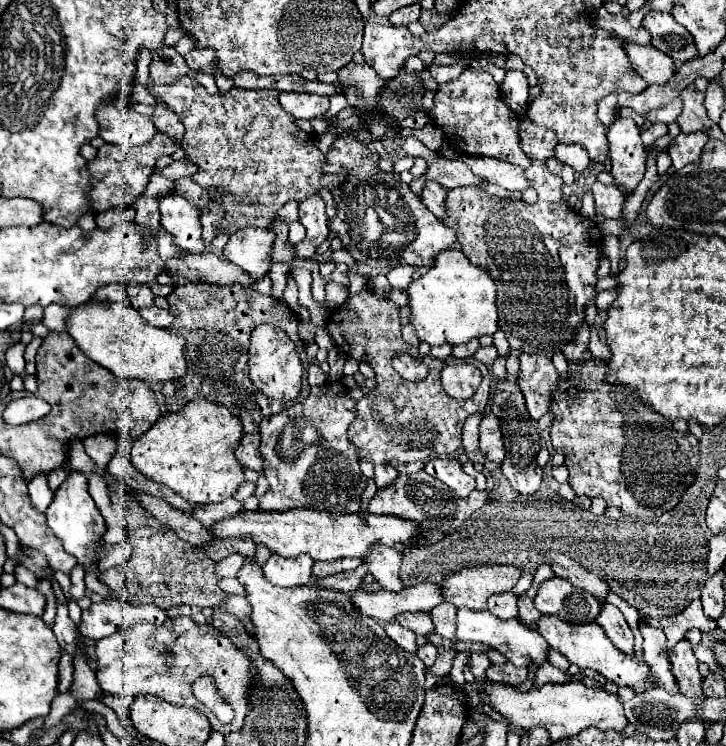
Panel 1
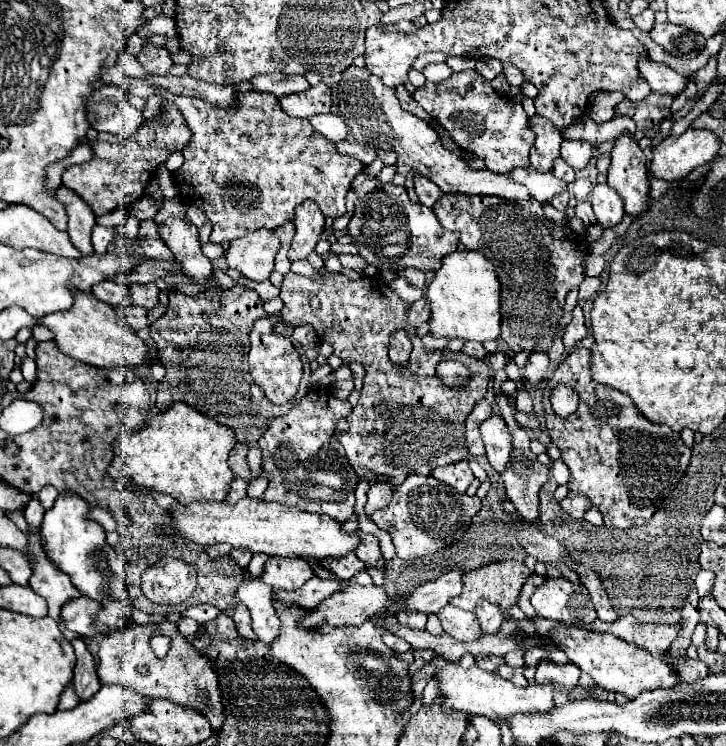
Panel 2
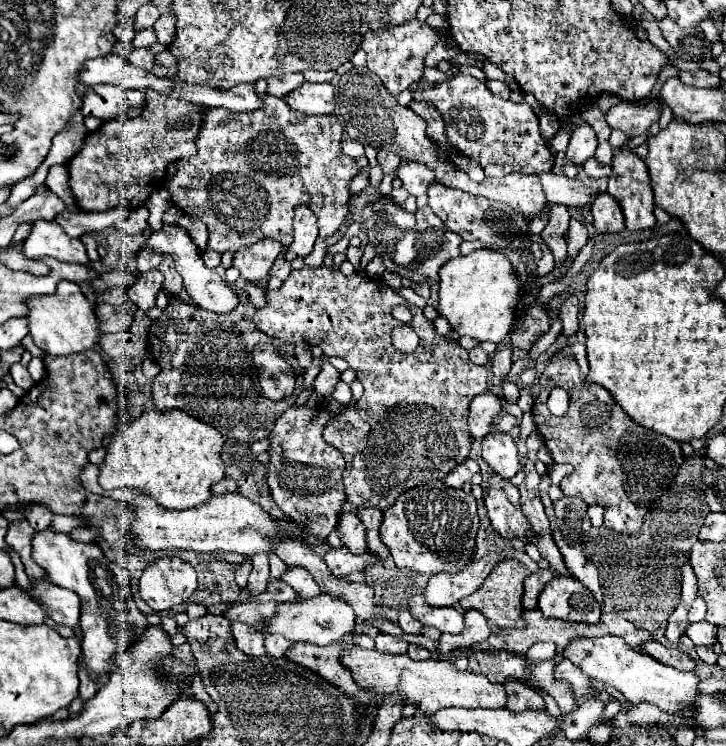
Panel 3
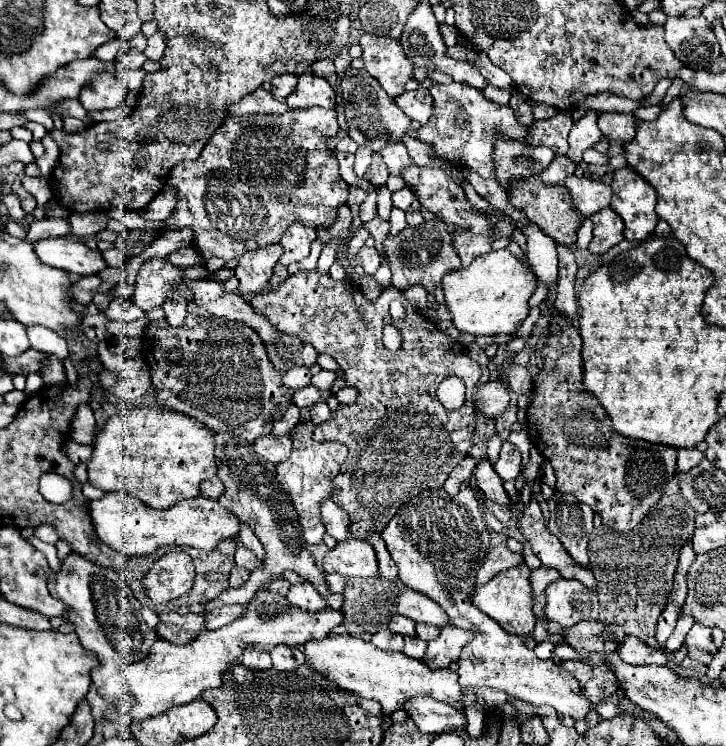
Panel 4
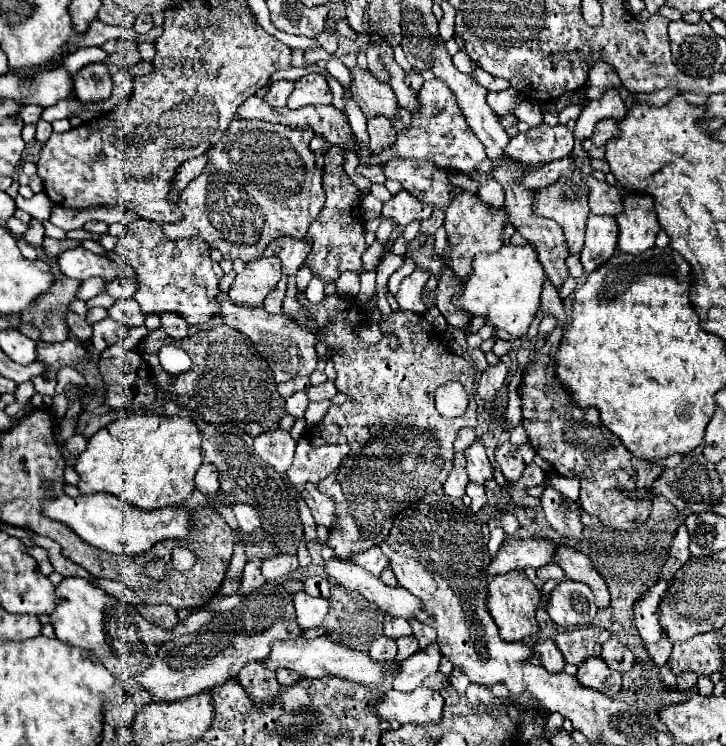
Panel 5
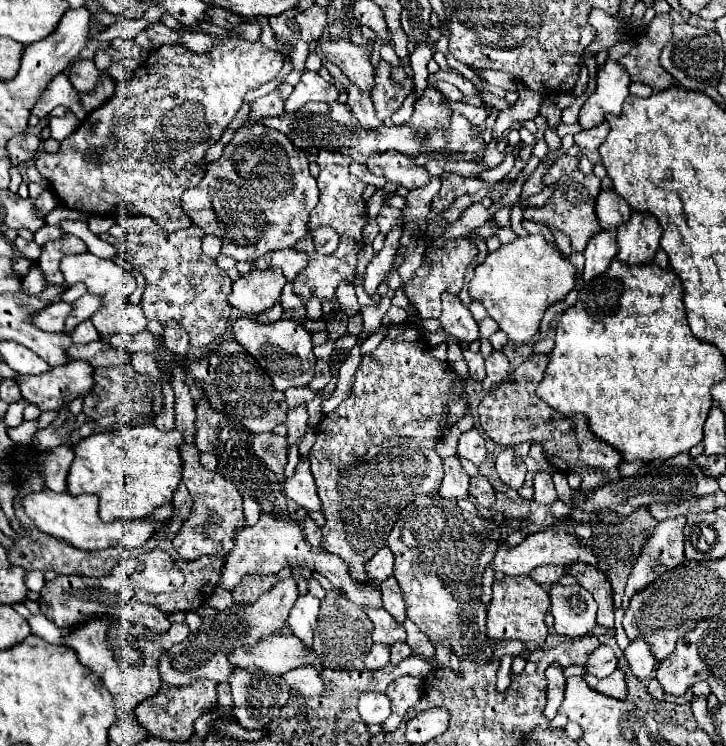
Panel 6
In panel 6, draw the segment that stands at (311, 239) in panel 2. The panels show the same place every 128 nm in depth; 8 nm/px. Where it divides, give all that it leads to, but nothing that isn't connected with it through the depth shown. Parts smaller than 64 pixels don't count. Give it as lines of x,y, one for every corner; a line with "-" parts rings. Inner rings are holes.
292,248
284,250
284,252
268,252
268,256
262,256
260,260
256,260
256,268
282,268
286,280
294,280
308,264
308,256
304,256
304,252
296,252

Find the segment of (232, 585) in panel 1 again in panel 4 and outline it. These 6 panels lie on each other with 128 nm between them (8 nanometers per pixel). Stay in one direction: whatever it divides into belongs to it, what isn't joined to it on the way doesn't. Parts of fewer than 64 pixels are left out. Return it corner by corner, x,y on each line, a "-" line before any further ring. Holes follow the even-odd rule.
240,522
240,526
242,526
242,528
240,528
240,534
238,534
240,542
242,542
248,550
252,550
258,558
262,558
262,556
264,556
264,548
262,548
258,536
254,534
254,530
252,530
246,522
-
280,646
280,648
274,648
270,654
272,654
274,668
280,672
290,672
290,670
296,670
304,664
304,654
298,648

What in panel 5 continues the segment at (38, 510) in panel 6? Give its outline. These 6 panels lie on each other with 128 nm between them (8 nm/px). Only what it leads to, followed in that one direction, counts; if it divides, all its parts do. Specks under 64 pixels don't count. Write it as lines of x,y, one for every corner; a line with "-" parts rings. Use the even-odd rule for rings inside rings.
62,494
58,498
42,500
40,512
42,512
42,516
46,516
50,520
56,520
56,522
68,526
86,544
106,550
106,552
116,552
116,554
126,554
126,556
142,554
160,540
184,538
190,534
186,508
164,506
164,508
158,508
152,512
144,512
140,508
132,508
132,506
124,504
122,500
116,500
116,496
108,496
108,494
90,494
90,496
78,496
78,498
70,498
66,494

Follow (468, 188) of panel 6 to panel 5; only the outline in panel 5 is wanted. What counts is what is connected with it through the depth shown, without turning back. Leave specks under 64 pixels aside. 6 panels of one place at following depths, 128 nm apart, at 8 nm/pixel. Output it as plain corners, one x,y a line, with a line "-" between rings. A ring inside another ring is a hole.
570,156
562,158
562,160
554,160
554,162
548,162
548,164
542,164
536,172
524,176
520,180
522,186
526,188
544,188
548,184
554,184
562,174
566,172
572,172
576,166
574,166
574,160

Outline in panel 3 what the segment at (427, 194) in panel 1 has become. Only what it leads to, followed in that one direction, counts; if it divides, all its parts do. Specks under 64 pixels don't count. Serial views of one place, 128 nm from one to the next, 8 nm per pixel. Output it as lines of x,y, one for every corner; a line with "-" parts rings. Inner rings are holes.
400,162
396,170
396,178
402,182
402,188
406,188
412,196
416,196
418,206
426,206
426,190
428,184
434,180
434,172
420,164
420,162

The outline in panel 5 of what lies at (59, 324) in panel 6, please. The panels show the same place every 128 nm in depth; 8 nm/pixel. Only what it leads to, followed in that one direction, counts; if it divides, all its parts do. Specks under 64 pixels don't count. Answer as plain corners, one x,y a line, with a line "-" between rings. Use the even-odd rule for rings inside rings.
74,300
74,302
68,306
66,324
68,324
68,330
70,330
76,338
80,338
80,340
92,336
92,326
86,322
86,304
84,304
82,300

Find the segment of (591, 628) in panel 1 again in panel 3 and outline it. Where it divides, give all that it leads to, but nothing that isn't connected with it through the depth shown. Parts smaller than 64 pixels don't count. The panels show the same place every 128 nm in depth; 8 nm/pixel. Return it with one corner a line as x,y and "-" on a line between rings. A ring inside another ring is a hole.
618,636
572,640
572,644
564,648
562,656
574,662
590,678
596,678
606,686
620,690
632,704
648,702
658,706
662,712
692,718
692,710
698,698
698,676
694,672
680,672
676,668
662,666
658,660
652,660
650,656
642,656
642,652
628,648
628,644
624,644
624,640
620,640

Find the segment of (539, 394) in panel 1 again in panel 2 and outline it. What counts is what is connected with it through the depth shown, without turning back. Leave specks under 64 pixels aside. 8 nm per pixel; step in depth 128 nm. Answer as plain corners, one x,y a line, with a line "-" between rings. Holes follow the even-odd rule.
534,352
530,356
526,368
524,368
526,370
526,382
528,384
538,384
544,378
544,374
548,372
548,366
550,366
548,356
544,352
-
518,412
516,424
522,424
522,428
534,430
534,432
536,432
536,438
546,447
550,444
549,437
542,437
540,422
538,422
538,416
536,416
536,414
524,414
524,412

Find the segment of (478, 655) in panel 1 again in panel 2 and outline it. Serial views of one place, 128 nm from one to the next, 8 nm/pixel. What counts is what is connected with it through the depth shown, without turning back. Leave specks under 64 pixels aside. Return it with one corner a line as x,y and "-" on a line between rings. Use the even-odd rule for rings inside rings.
478,656
476,658
476,666
488,670
488,672
494,672
500,664
504,664
504,658
502,656

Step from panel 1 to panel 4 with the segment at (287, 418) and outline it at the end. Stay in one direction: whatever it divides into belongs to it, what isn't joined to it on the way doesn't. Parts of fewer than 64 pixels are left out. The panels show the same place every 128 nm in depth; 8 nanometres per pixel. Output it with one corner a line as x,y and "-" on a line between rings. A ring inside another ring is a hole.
312,422
296,424
290,430
290,438
292,438
292,444
294,444
292,456
288,458
288,462
278,464
276,468
278,468
280,484
284,484
284,490
290,494
292,504
294,504
298,516
300,516
300,524
304,528
306,542
318,544
318,542
322,542
322,536
326,534
324,526
320,524
320,500
330,498
330,482
340,472
340,466
346,460
348,448
344,444
314,442
312,430
314,430

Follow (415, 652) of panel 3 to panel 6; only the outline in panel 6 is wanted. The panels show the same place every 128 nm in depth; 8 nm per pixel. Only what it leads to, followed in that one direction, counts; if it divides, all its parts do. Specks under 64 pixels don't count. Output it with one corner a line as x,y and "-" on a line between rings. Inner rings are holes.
396,642
392,648
390,648
390,662
394,664
394,666
398,666
404,658
408,658
410,656
410,646
408,644
400,644
400,642

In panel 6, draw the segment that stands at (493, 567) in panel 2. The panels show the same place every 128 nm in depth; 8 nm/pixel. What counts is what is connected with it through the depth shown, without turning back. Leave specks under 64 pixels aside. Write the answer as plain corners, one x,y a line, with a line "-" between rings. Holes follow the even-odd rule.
506,576
502,582
494,582
492,590
494,590
494,596
488,606
488,616
486,616
488,638
492,640
496,640
498,636
514,638
524,644
532,644
534,648
544,648
546,636
548,636
544,618
550,608
548,592
540,584
528,580
526,576
516,576
516,578

